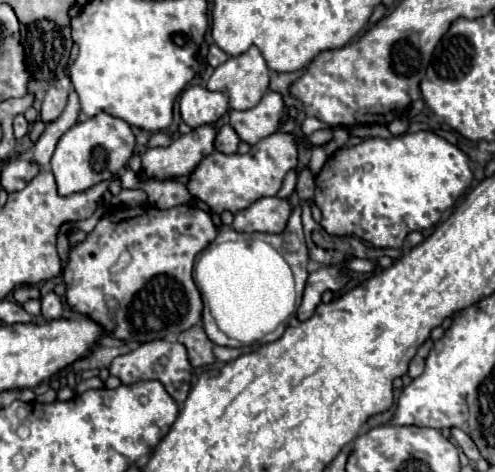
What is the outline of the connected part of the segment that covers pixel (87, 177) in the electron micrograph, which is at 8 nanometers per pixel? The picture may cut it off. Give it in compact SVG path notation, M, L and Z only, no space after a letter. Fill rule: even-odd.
M100 112L94 118L88 118L86 122L78 122L58 140L50 162L52 174L58 184L58 194L68 196L74 192L84 192L98 182L110 180L118 170L126 166L128 158L134 152L134 146L136 140L130 130L130 124L116 116Z

